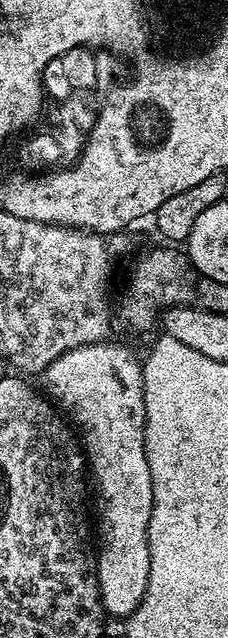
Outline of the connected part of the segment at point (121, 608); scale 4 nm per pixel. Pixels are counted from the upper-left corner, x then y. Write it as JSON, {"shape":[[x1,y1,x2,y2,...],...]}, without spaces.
{"shape":[[100,343,77,347,61,354,41,374,46,396,70,420,81,438,81,448,93,478,93,489,99,492,99,529,97,525,97,579,104,612,126,618,143,598,149,577,147,527,153,509,153,483,143,439,145,407,143,399,143,366,123,345]]}

